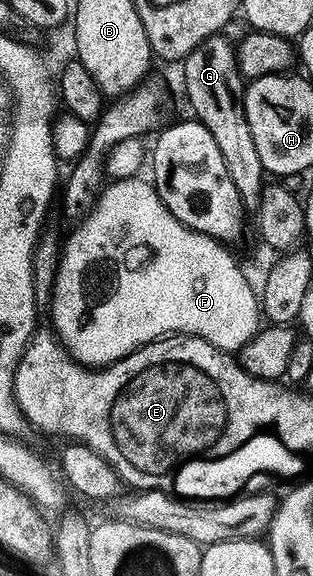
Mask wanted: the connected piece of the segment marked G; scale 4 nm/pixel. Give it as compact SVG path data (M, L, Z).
M218 33L202 40L202 44L184 58L184 98L196 113L193 114L195 121L201 122L206 132L214 136L214 144L218 144L218 152L222 152L222 160L226 160L226 172L230 172L230 180L234 180L234 188L238 188L240 203L245 211L255 212L262 188L266 185L266 171L262 160L258 160L258 148L254 136L250 136L250 124L246 124L246 80L240 75L236 63L236 47L224 37L223 33Z

